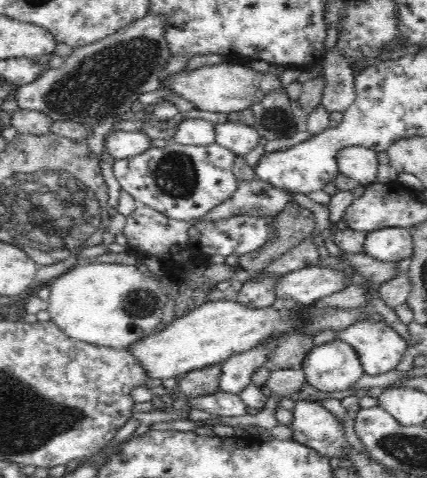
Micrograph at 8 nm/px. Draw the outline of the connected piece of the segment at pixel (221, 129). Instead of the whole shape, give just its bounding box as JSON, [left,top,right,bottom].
[215,121,261,157]

